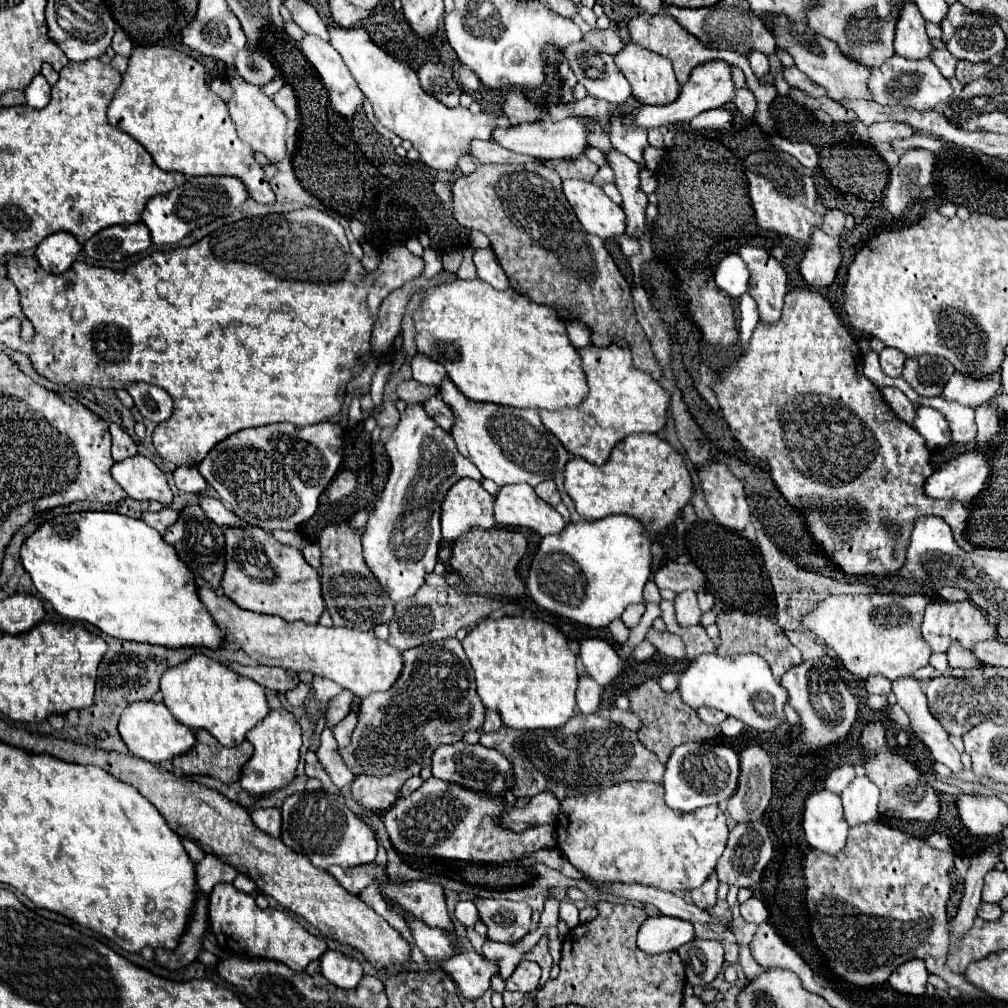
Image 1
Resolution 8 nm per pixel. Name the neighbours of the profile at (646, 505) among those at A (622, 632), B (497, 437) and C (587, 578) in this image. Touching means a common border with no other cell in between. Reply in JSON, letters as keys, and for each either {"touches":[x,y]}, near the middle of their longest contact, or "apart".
{"A":"apart","B":{"touches":[566,464]},"C":{"touches":[626,515]}}

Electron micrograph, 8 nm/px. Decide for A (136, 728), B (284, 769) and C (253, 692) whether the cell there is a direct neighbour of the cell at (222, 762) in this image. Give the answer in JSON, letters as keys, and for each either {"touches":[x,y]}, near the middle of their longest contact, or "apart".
{"A":{"touches":[194,737]},"B":{"touches":[242,768]},"C":{"touches":[215,737]}}

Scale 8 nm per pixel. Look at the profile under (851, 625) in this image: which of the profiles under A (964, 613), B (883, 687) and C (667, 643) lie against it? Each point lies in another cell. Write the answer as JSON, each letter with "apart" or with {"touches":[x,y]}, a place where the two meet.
{"A":{"touches":[921,631]},"B":{"touches":[880,675]},"C":"apart"}

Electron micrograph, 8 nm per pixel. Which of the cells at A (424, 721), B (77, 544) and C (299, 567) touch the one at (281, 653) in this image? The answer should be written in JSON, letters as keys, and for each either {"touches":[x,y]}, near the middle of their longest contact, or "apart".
{"A":{"touches":[393,683]},"B":{"touches":[209,613]},"C":{"touches":[263,613]}}

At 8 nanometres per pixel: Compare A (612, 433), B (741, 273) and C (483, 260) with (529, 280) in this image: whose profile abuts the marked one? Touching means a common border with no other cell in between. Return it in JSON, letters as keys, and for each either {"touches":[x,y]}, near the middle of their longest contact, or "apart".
{"A":{"touches":[640,369]},"B":"apart","C":{"touches":[500,265]}}

